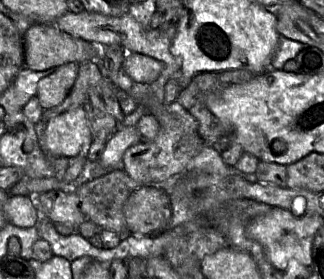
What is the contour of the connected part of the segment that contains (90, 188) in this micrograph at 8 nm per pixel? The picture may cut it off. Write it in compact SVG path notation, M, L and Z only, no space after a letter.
M121 168L81 185L75 193L86 220L124 238L130 235L124 216L125 202L133 191L142 186Z

